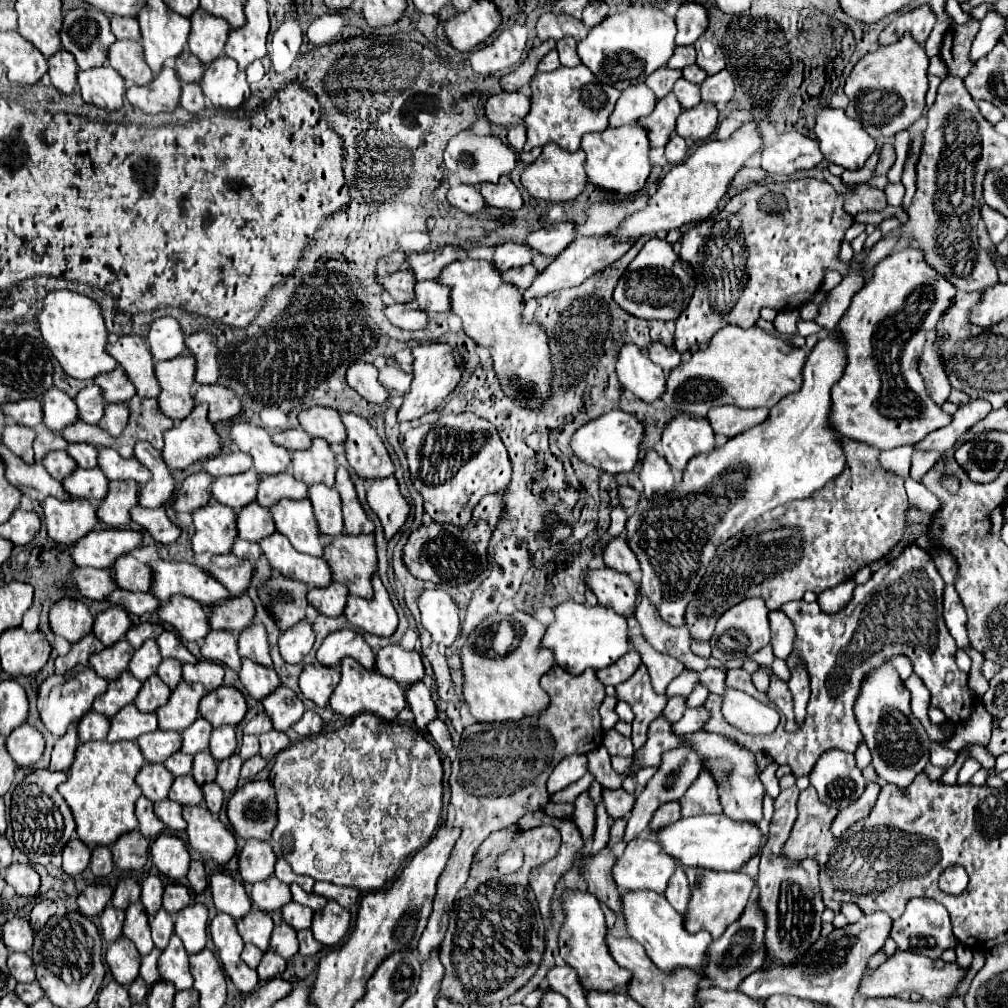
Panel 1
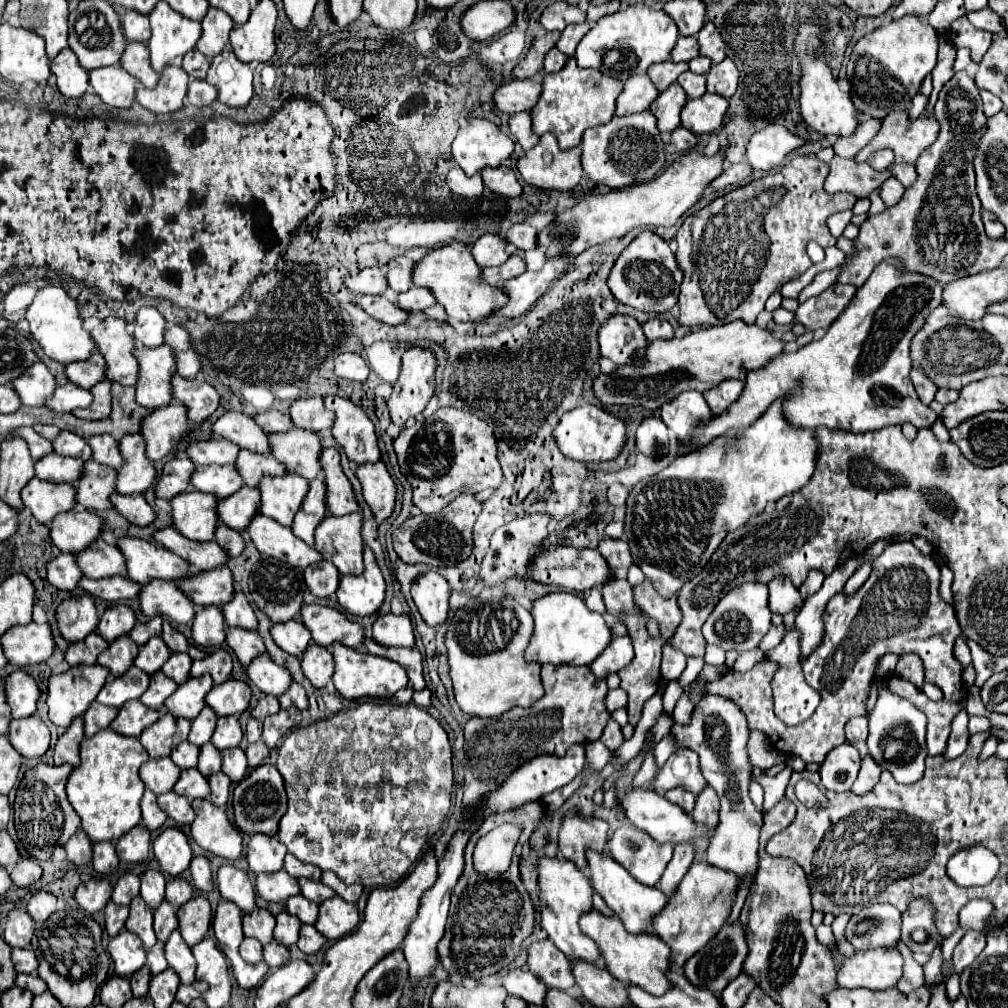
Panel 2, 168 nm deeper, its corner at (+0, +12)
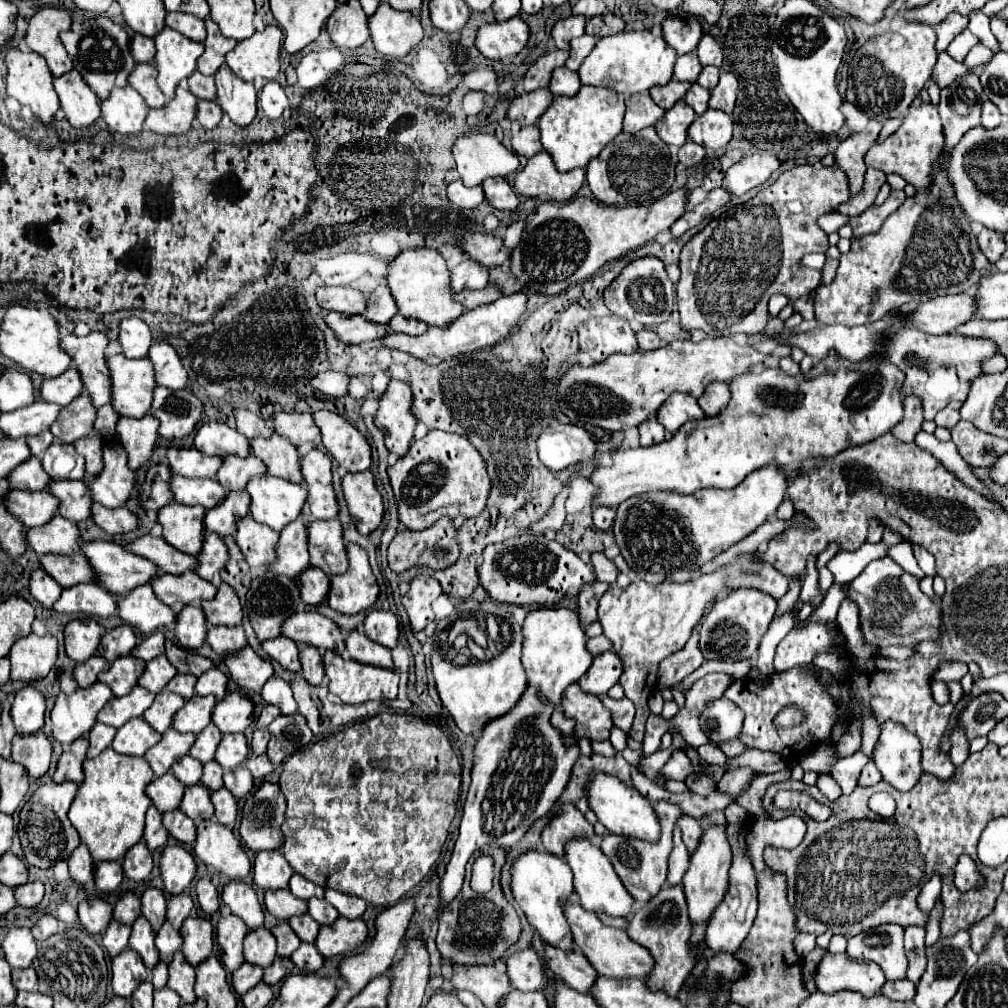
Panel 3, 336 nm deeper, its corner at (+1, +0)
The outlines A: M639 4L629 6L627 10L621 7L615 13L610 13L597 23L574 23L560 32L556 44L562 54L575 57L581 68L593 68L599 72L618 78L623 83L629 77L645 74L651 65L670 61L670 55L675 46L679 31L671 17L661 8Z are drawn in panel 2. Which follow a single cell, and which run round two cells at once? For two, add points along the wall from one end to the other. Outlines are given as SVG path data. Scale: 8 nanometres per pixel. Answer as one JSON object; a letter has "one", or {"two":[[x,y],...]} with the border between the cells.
{"A":{"two":[[591,24],[590,28],[578,42],[574,56]]}}

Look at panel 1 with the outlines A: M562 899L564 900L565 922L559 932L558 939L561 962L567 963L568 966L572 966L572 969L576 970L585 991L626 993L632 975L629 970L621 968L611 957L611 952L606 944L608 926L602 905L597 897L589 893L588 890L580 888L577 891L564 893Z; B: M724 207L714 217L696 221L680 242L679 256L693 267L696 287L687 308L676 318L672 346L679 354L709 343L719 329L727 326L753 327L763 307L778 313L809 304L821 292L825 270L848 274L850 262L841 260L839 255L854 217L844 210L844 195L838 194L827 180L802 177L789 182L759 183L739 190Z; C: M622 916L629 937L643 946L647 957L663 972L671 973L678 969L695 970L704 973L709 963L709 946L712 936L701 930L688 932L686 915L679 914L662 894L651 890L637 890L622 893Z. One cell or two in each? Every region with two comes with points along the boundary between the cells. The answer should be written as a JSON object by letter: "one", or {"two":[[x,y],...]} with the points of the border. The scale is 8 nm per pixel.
{"A":"one","B":"one","C":"one"}

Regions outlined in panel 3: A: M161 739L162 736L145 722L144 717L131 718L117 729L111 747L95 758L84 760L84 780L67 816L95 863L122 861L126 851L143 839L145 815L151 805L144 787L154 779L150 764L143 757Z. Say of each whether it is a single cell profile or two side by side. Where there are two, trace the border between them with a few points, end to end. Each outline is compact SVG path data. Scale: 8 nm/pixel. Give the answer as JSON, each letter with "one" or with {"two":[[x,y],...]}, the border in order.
{"A":{"two":[[111,748],[119,753],[142,757]]}}

